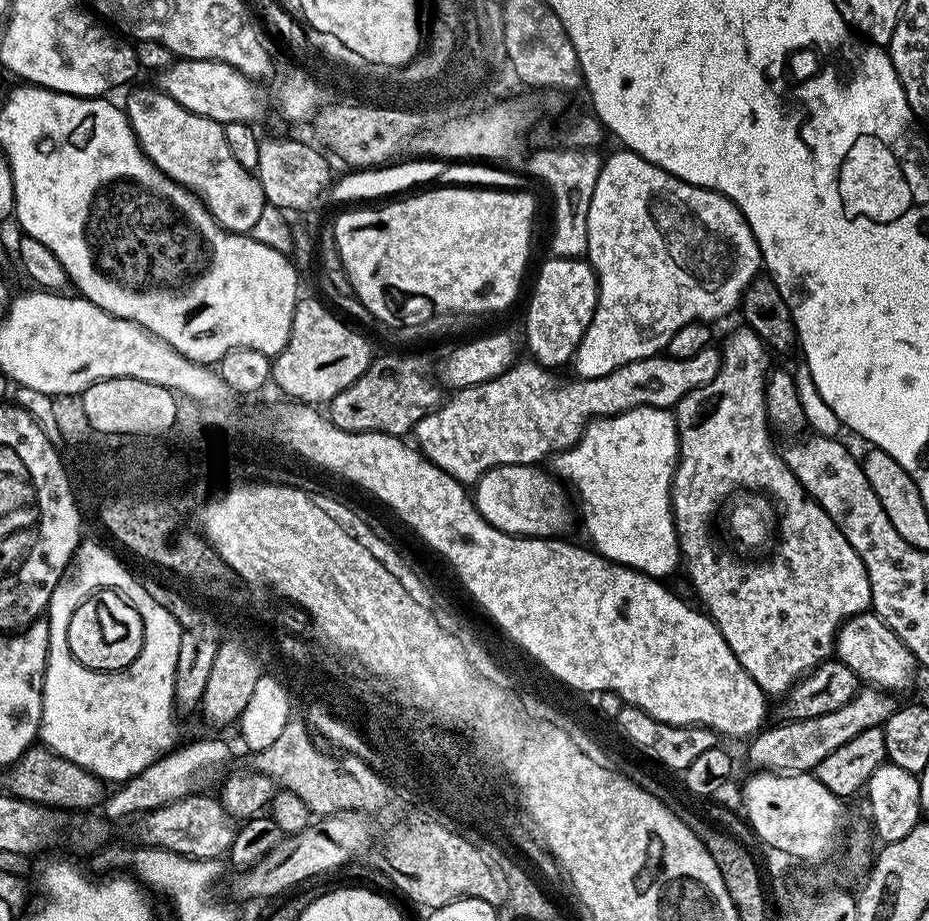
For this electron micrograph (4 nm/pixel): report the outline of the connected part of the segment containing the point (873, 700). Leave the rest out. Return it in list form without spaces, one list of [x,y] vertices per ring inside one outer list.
[[[871,686],[857,689],[854,698],[830,714],[817,718],[780,722],[778,726],[765,727],[751,739],[748,760],[753,769],[779,771],[786,774],[813,771],[823,758],[857,737],[863,730],[881,727],[896,711],[898,704],[891,693],[882,692]]]

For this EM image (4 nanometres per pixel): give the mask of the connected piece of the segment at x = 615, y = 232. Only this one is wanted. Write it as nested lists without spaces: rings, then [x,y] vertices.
[[[619,150],[613,156],[603,157],[598,182],[594,182],[594,198],[590,198],[590,214],[586,218],[588,227],[588,251],[586,259],[596,272],[598,291],[596,294],[596,309],[592,315],[590,326],[582,338],[582,342],[576,347],[574,365],[576,364],[575,375],[581,380],[593,380],[602,378],[622,366],[626,362],[641,360],[647,356],[654,356],[663,353],[668,347],[670,338],[682,330],[682,326],[693,322],[717,322],[727,312],[736,312],[740,306],[740,300],[744,297],[745,290],[750,286],[754,277],[761,275],[762,261],[760,259],[760,247],[754,238],[754,230],[746,222],[742,210],[734,206],[730,198],[726,198],[720,192],[709,188],[699,188],[658,166],[654,166],[646,158],[642,158],[637,152]]]

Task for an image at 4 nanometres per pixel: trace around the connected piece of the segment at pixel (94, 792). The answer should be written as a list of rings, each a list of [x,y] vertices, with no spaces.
[[[43,746],[27,748],[21,754],[20,759],[11,768],[7,769],[6,776],[8,776],[7,791],[15,796],[16,799],[29,800],[31,804],[42,804],[57,810],[65,810],[64,808],[88,808],[84,810],[92,810],[95,809],[92,808],[95,804],[100,806],[105,803],[105,781],[99,780],[94,774],[82,770],[82,766],[78,766],[58,754],[54,754],[49,748]]]

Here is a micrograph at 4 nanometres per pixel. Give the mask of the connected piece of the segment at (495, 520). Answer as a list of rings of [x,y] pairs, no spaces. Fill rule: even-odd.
[[[507,464],[491,468],[486,474],[482,474],[482,478],[474,485],[474,503],[478,514],[486,522],[490,522],[490,526],[511,536],[556,538],[564,534],[564,531],[572,524],[573,505],[572,508],[568,505],[568,496],[559,488],[561,485],[551,475],[548,477],[546,473],[539,472],[540,470],[539,467],[530,464]]]

